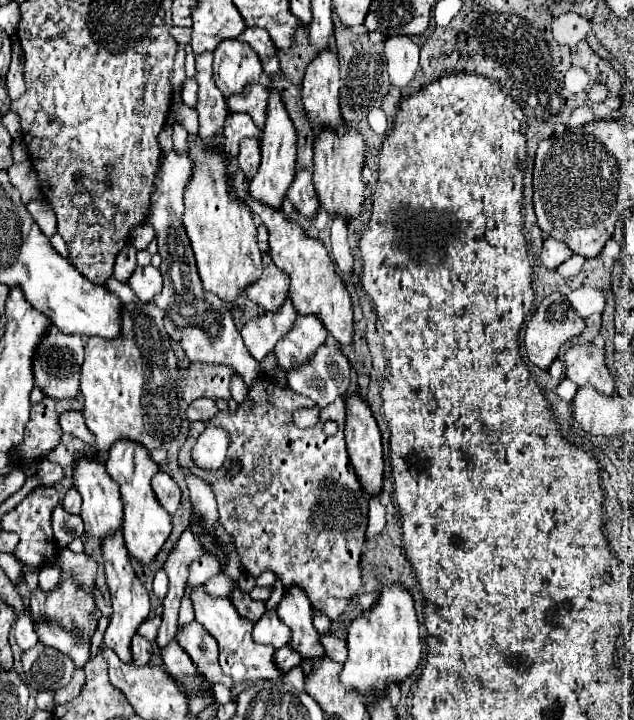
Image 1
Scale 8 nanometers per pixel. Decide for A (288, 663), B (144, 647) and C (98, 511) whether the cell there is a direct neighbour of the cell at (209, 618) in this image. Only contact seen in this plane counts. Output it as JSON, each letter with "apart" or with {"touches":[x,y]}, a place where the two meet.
{"A":{"touches":[275,664]},"B":"apart","C":"apart"}

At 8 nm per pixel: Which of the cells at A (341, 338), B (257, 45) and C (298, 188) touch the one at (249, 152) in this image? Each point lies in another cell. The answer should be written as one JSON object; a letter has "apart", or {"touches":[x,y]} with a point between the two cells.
{"A":{"touches":[243,173]},"B":"apart","C":"apart"}

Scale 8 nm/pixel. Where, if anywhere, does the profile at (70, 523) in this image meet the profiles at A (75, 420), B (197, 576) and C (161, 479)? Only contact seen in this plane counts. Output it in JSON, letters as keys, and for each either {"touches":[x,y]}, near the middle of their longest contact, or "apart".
{"A":"apart","B":"apart","C":"apart"}

